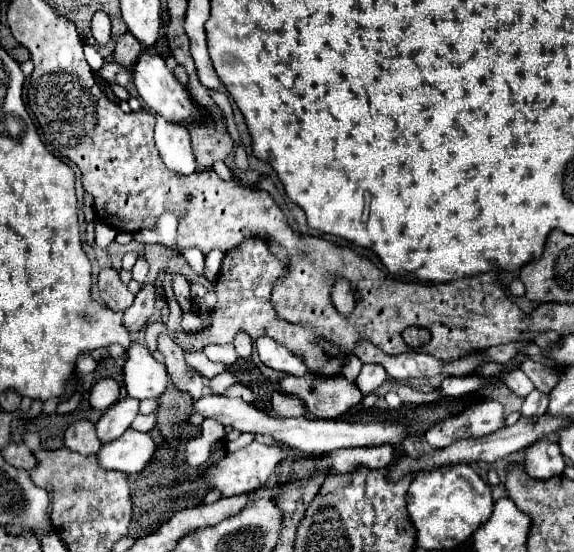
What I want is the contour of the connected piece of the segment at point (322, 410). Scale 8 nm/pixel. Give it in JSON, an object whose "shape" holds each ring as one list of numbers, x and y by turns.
{"shape":[[289,376,281,382,281,390,301,398,315,418,337,418,347,408,357,404,357,386,343,376]]}

